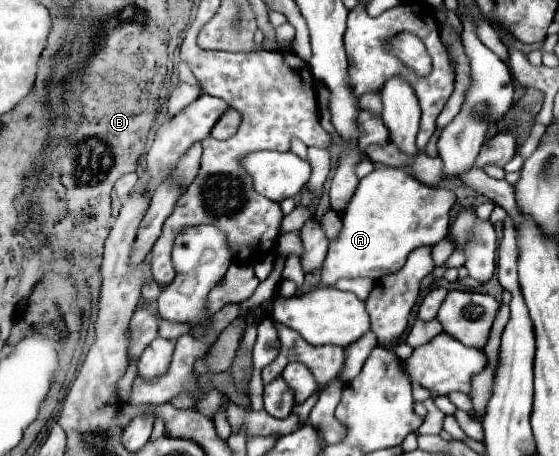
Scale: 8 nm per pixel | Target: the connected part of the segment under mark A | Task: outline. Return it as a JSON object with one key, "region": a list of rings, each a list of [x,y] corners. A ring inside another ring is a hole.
{"region":[[[375,168],[371,174],[361,178],[359,188],[355,190],[351,202],[343,212],[339,212],[341,218],[341,230],[339,234],[329,242],[329,250],[321,268],[321,282],[325,286],[335,286],[341,278],[371,278],[377,280],[381,276],[393,274],[403,268],[407,256],[411,250],[419,246],[435,246],[439,240],[447,236],[449,228],[449,212],[455,206],[457,196],[447,188],[435,188],[421,184],[413,176],[409,176],[405,170],[399,168]]]}

